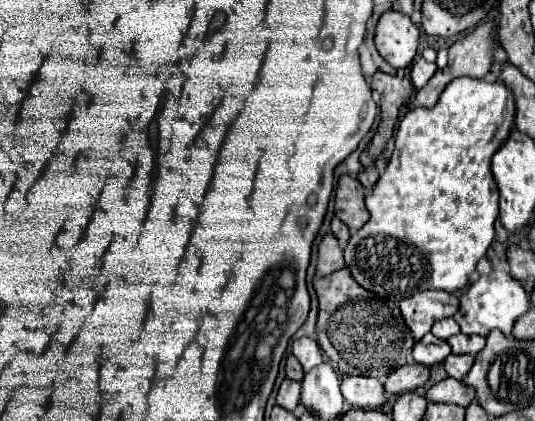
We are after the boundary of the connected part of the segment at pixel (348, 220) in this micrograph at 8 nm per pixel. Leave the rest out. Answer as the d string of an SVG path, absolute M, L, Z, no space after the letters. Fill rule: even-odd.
M340 175L336 195L334 195L334 211L340 221L344 221L354 233L368 221L368 209L364 207L366 189L358 179L350 175Z

